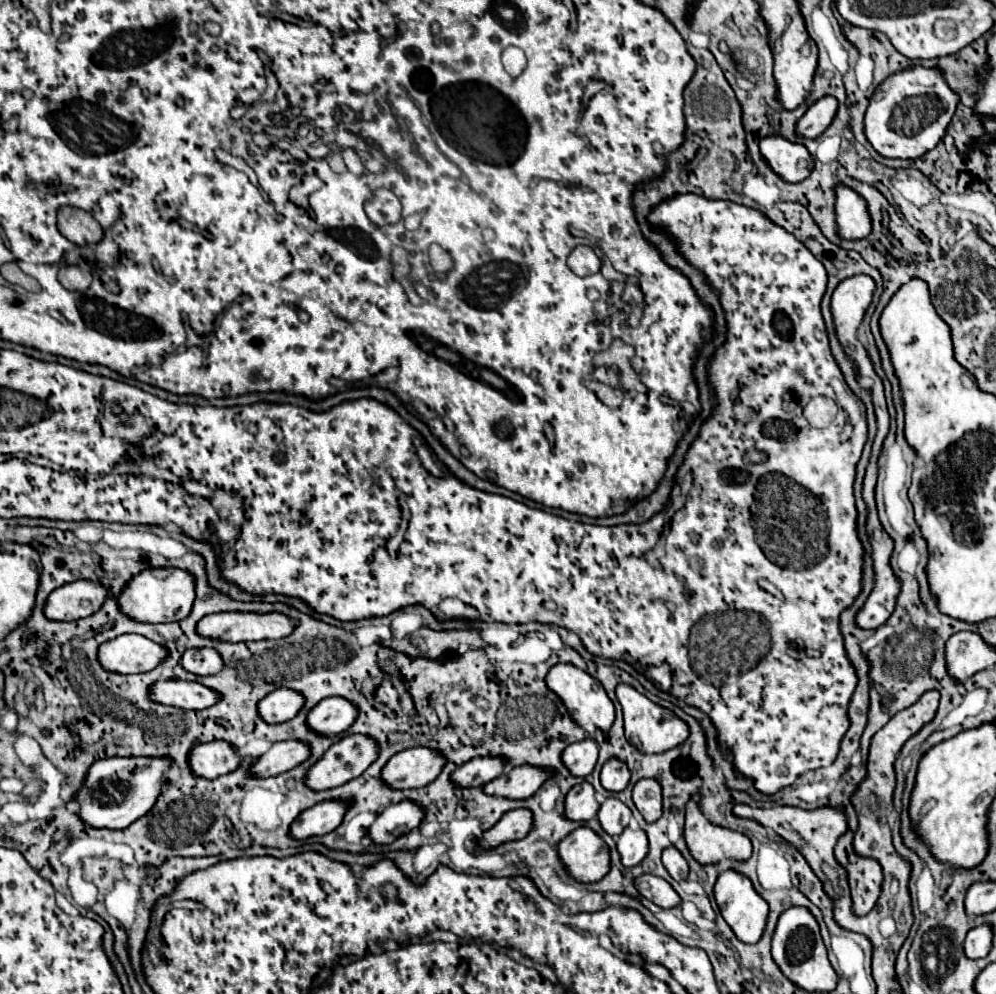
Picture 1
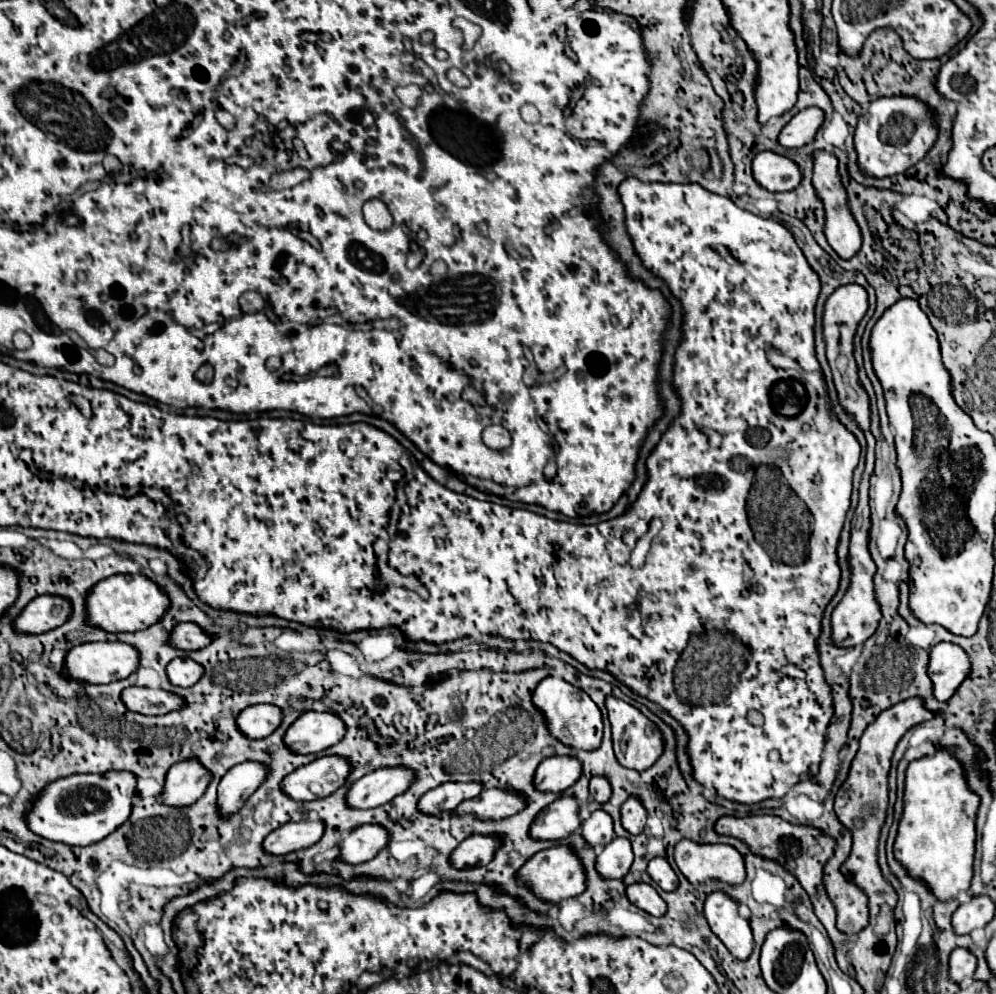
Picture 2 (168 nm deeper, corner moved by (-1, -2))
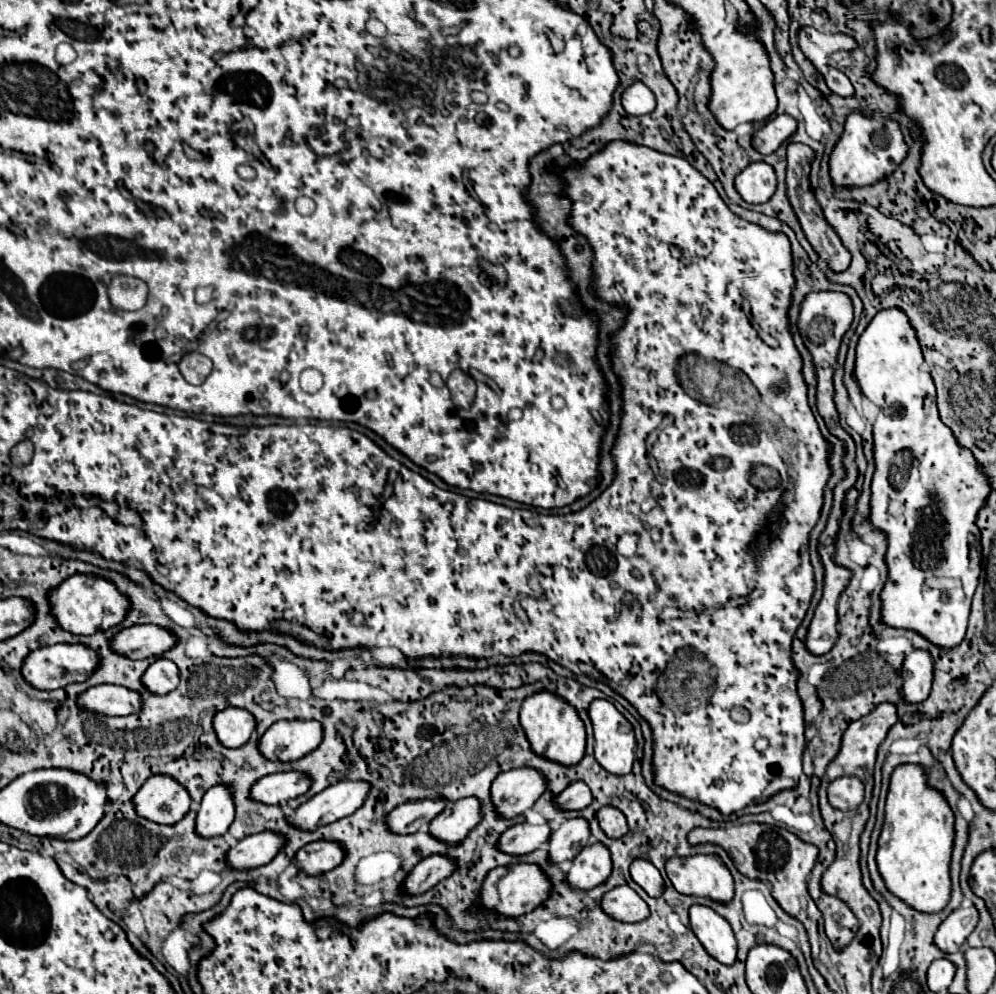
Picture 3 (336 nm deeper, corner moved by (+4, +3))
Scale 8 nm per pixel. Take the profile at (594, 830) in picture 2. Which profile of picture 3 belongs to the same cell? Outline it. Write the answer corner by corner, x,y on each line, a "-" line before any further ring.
571,818
561,824
559,830
551,832
549,836
549,862
551,864
561,864
565,860
573,860
577,852
589,842
589,824
583,818

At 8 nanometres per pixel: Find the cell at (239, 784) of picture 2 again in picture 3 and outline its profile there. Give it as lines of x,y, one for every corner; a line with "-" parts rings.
213,786
205,792
201,806
197,810
195,828
203,838
215,838
227,834
231,822
235,818
235,804
229,788

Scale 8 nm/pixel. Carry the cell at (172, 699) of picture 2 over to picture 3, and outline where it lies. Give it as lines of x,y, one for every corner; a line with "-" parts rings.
97,684
77,696
77,708
103,716
127,716
141,710
139,694
123,686

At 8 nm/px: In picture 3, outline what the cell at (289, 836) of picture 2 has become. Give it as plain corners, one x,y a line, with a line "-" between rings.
259,832
253,836
247,836
237,842
237,846
229,848
229,868
231,870
251,870
259,868
275,858
275,854
283,848
285,840
283,836
275,832

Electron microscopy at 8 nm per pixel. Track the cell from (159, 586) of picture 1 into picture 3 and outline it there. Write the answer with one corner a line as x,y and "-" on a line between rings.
85,574
65,578
57,588
53,588
53,592
49,592
49,604
57,624
71,634
95,634
109,630
111,626
117,626
131,608
129,600
111,582

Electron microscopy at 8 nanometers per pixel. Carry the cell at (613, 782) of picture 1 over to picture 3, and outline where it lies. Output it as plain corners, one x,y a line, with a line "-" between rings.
573,782
573,784
569,784
569,788
565,788
565,792
557,794
557,800
553,800
553,802
561,810
583,810
591,804
591,800
593,800
593,796
591,796
591,790
587,788
587,784

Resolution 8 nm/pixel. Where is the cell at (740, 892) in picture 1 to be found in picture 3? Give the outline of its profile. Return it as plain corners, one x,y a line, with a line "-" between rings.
699,904
691,906
689,926
711,958
715,958
725,966
731,966
737,960
737,942
733,930
729,922
719,914
715,914
711,908

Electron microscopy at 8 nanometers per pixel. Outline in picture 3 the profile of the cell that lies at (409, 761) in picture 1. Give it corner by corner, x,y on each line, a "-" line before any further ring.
337,782
317,796
303,802
287,822
295,828
313,832
319,826
331,824
353,814
367,798
369,784
367,782

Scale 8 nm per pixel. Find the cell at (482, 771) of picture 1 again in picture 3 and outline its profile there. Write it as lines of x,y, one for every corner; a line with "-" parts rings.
423,800
423,802
407,802
397,806
385,822
389,824
389,832
397,832
399,836
413,834
427,826
437,814
443,812
447,806
445,800

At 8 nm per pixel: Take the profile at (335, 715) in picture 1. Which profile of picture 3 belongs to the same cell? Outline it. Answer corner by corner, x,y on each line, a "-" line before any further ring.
281,720
259,740
261,756
267,760
291,762
309,754
323,740
323,728
315,720

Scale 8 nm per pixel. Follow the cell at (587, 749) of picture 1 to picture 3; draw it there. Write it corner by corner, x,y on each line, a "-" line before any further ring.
517,768
501,772
491,784
491,800
497,816
513,820
533,806
545,792
545,778
533,768

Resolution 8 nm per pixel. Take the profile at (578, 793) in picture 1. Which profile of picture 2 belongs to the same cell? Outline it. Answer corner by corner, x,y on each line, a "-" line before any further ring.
562,795
538,813
538,817
530,827
530,835
540,841
544,839
558,841
568,837
580,825
582,825
582,817
580,817
580,807
576,797

